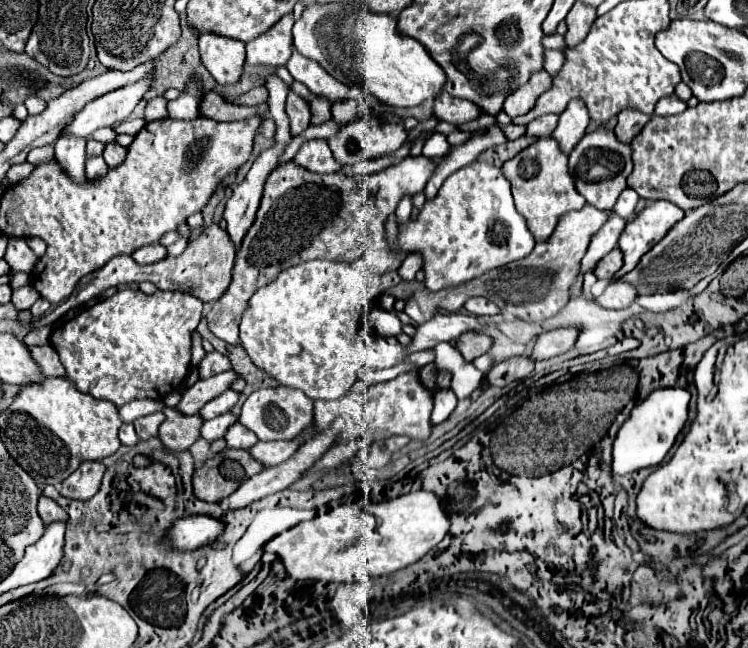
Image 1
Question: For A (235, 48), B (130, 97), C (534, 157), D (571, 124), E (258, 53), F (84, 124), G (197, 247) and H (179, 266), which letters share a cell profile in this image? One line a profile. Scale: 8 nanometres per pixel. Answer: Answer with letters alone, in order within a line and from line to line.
A
B F
C
D
E
G H

